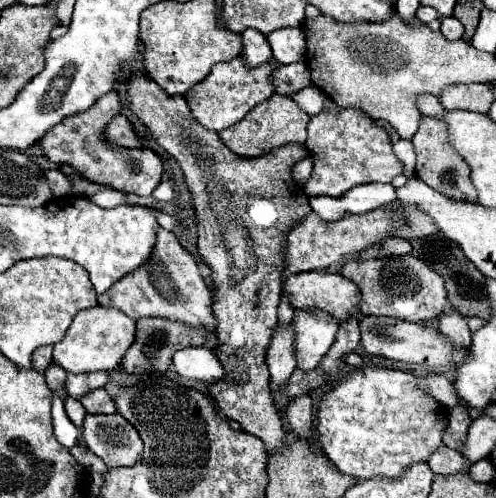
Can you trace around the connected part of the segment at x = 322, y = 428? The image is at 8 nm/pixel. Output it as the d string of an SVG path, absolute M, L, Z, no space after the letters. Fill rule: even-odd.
M366 365L324 391L318 405L318 441L340 473L354 479L396 479L410 465L428 461L444 445L442 433L448 425L448 411L418 383L420 377L408 371Z

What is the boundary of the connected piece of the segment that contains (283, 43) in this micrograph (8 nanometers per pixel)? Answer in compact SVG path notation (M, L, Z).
M302 27L276 29L268 35L268 43L272 47L274 59L280 65L302 61L306 55L306 35L304 35Z

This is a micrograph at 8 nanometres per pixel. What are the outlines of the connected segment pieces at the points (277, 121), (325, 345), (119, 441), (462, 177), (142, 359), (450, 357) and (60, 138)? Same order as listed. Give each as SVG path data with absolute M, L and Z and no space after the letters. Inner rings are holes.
M274 93L270 99L258 103L256 107L252 107L242 121L238 121L232 127L220 131L218 135L222 137L222 141L236 155L242 155L242 157L260 157L260 155L268 153L270 149L280 147L280 145L304 143L306 141L306 125L308 125L308 119L310 117L292 101L292 97Z
M294 311L298 369L312 373L336 339L336 319L320 311Z
M118 413L86 415L82 425L86 447L96 453L110 469L132 467L142 455L142 439L138 431Z
M424 117L420 121L420 129L412 137L412 145L418 155L418 161L416 161L418 179L422 179L426 185L430 185L438 193L442 193L454 201L478 203L476 187L470 183L470 173L468 173L470 167L466 167L466 163L462 163L462 157L450 147L450 143L446 139L446 123L442 123L442 119Z
M138 319L136 323L136 341L126 351L122 359L122 367L126 373L166 373L172 363L172 355L180 349L204 345L206 333L198 331L196 327L186 327L178 321L168 319Z
M364 317L360 321L360 333L362 333L362 347L370 355L402 361L402 363L426 363L428 367L450 367L460 365L468 357L468 349L456 349L446 335L432 329L426 323L410 323L396 317Z
M110 91L110 93L106 93L106 97L98 99L82 115L72 115L70 119L64 119L60 125L52 127L52 131L48 131L44 139L40 141L44 155L54 163L72 165L78 173L82 173L84 177L88 177L94 183L108 183L114 189L126 191L126 193L150 195L162 179L162 161L148 147L110 148L108 143L104 142L102 127L106 127L106 123L110 123L110 119L116 113L120 113L120 97L114 91Z

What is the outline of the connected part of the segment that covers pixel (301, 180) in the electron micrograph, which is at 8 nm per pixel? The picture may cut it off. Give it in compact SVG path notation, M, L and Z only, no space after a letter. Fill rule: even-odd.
M306 155L306 159L302 159L302 161L298 161L298 163L294 165L292 177L294 177L294 181L296 181L298 185L304 185L304 183L308 181L310 173L312 173L312 159L310 159L310 155Z

